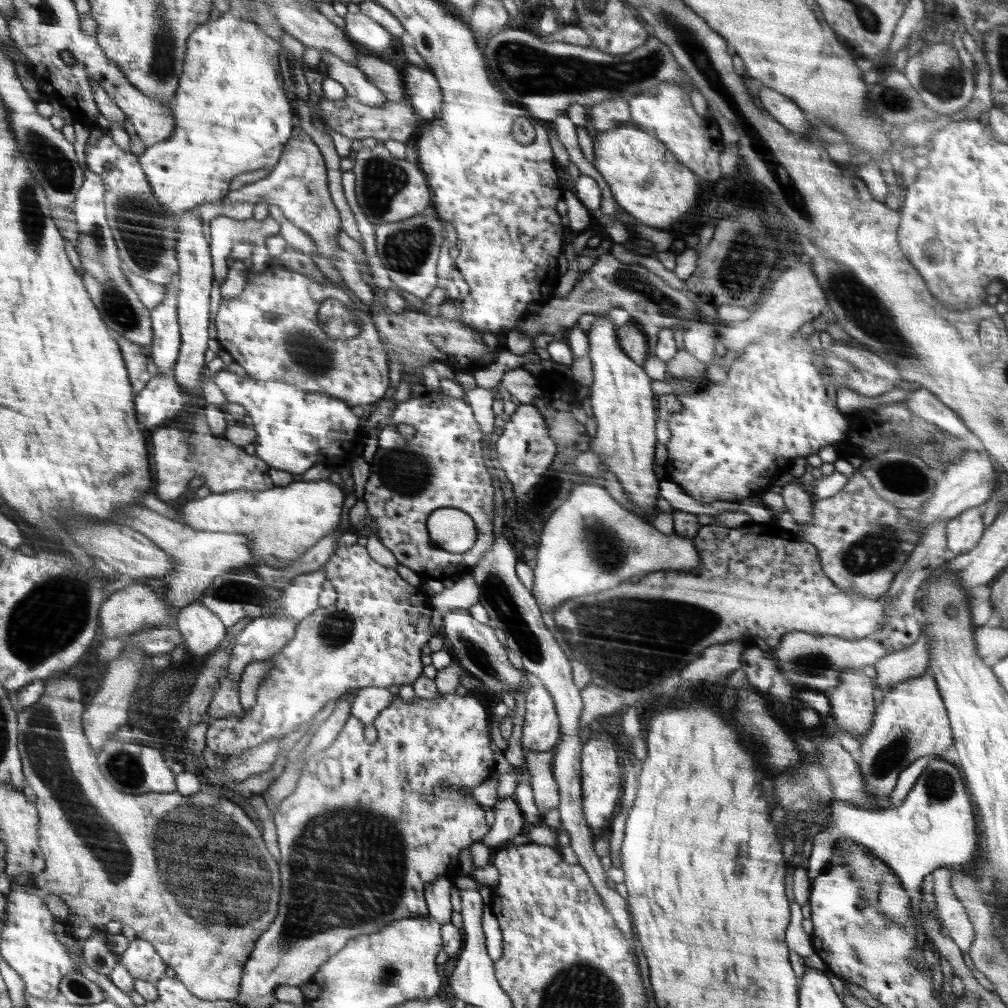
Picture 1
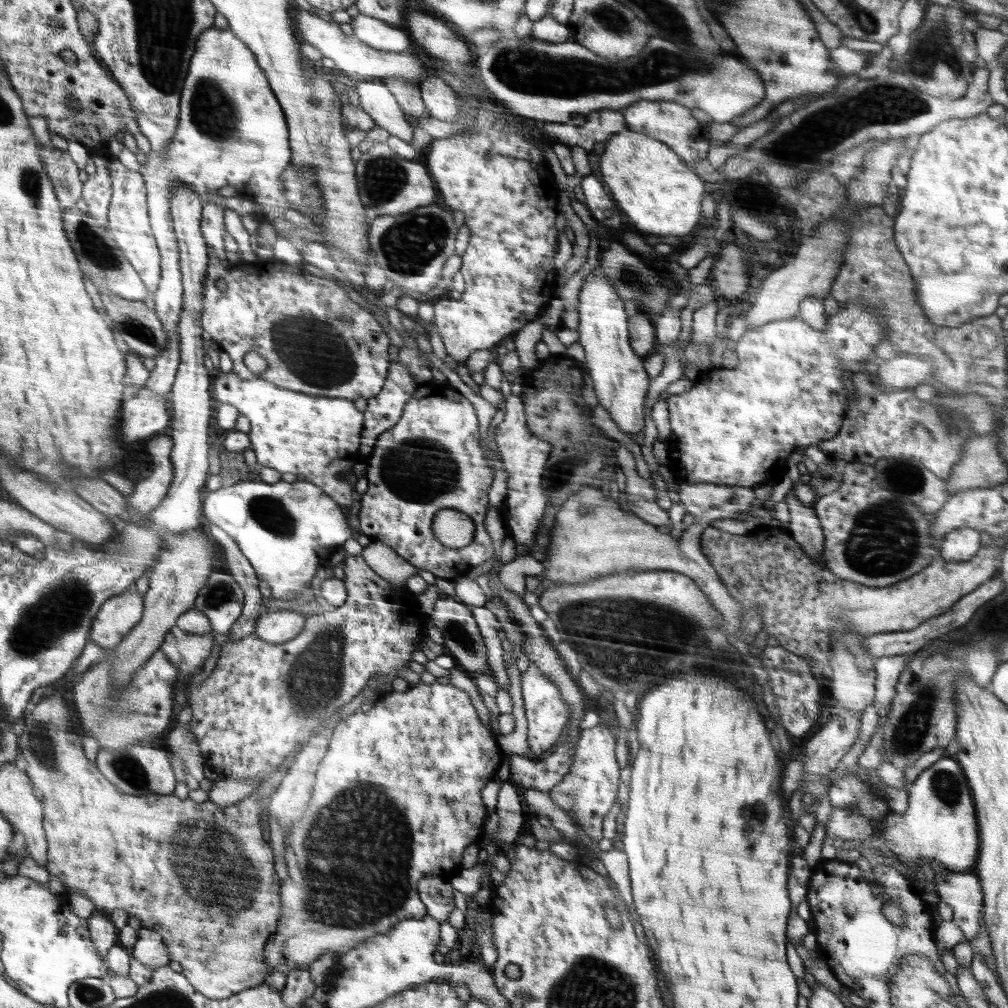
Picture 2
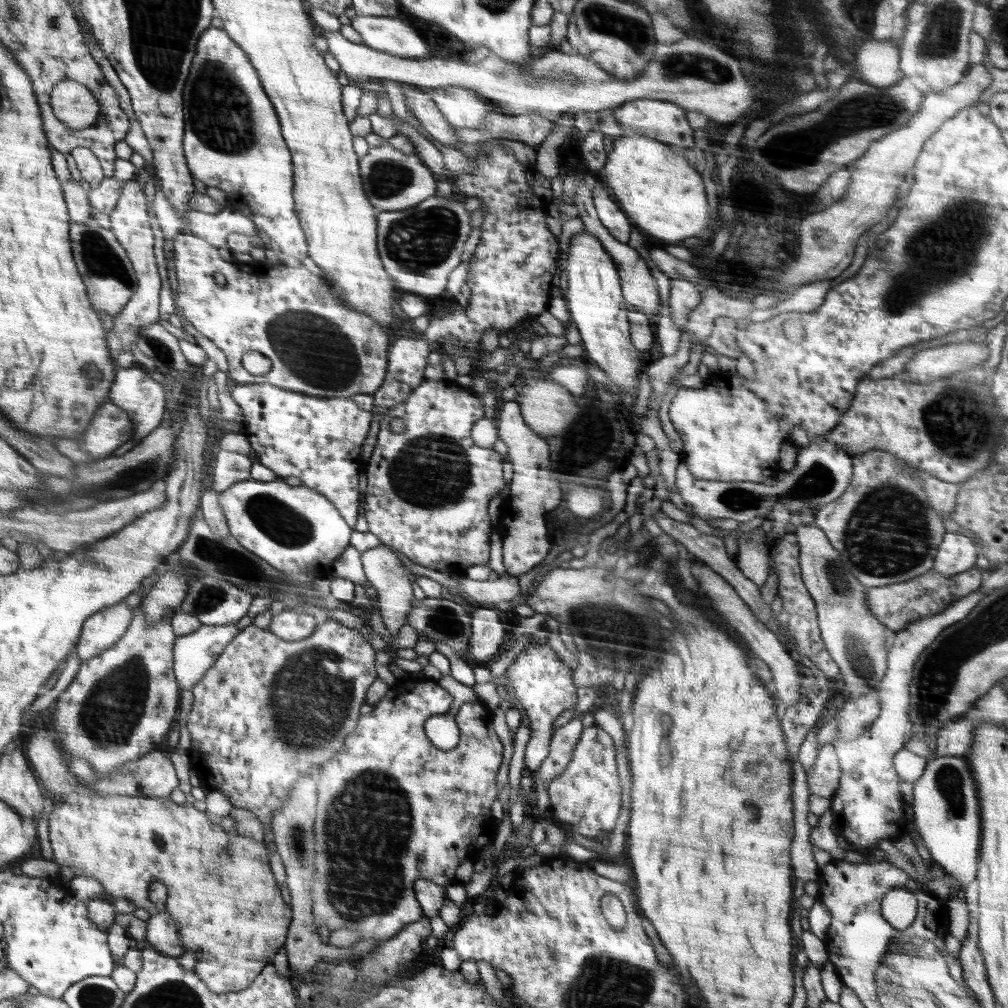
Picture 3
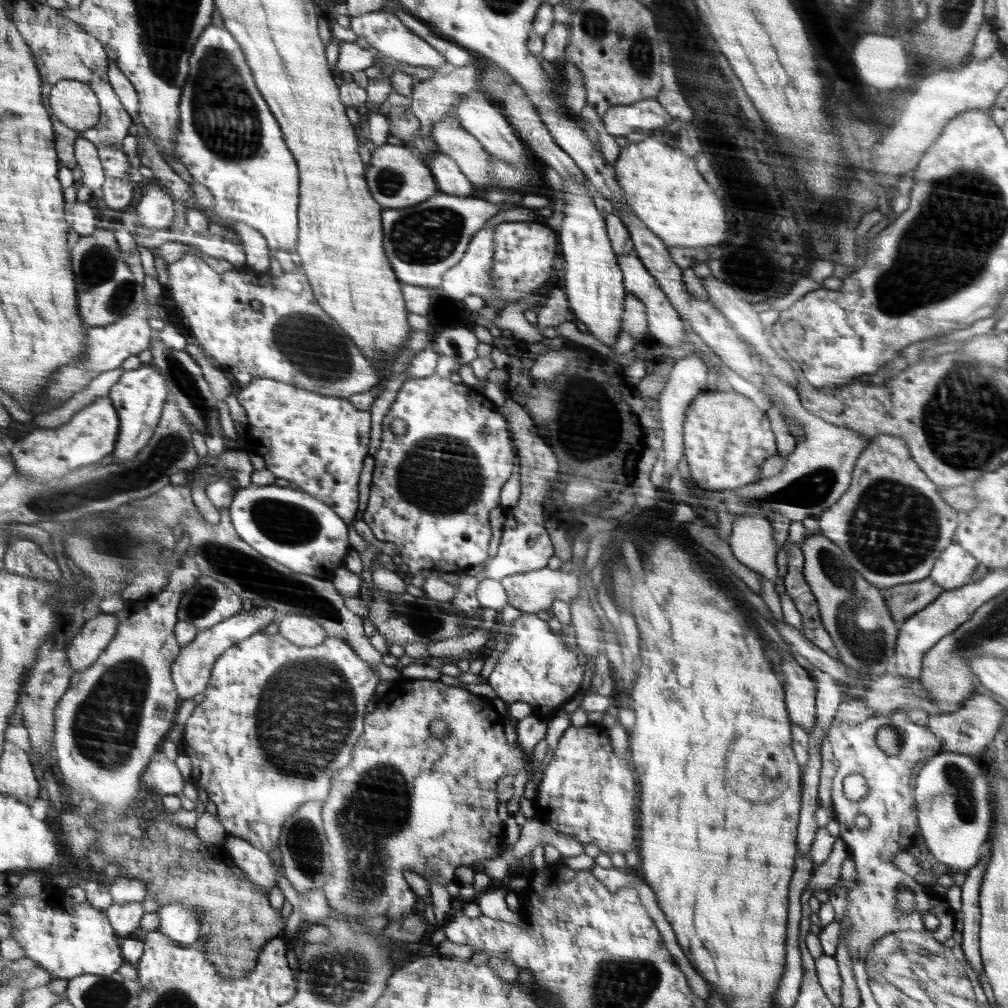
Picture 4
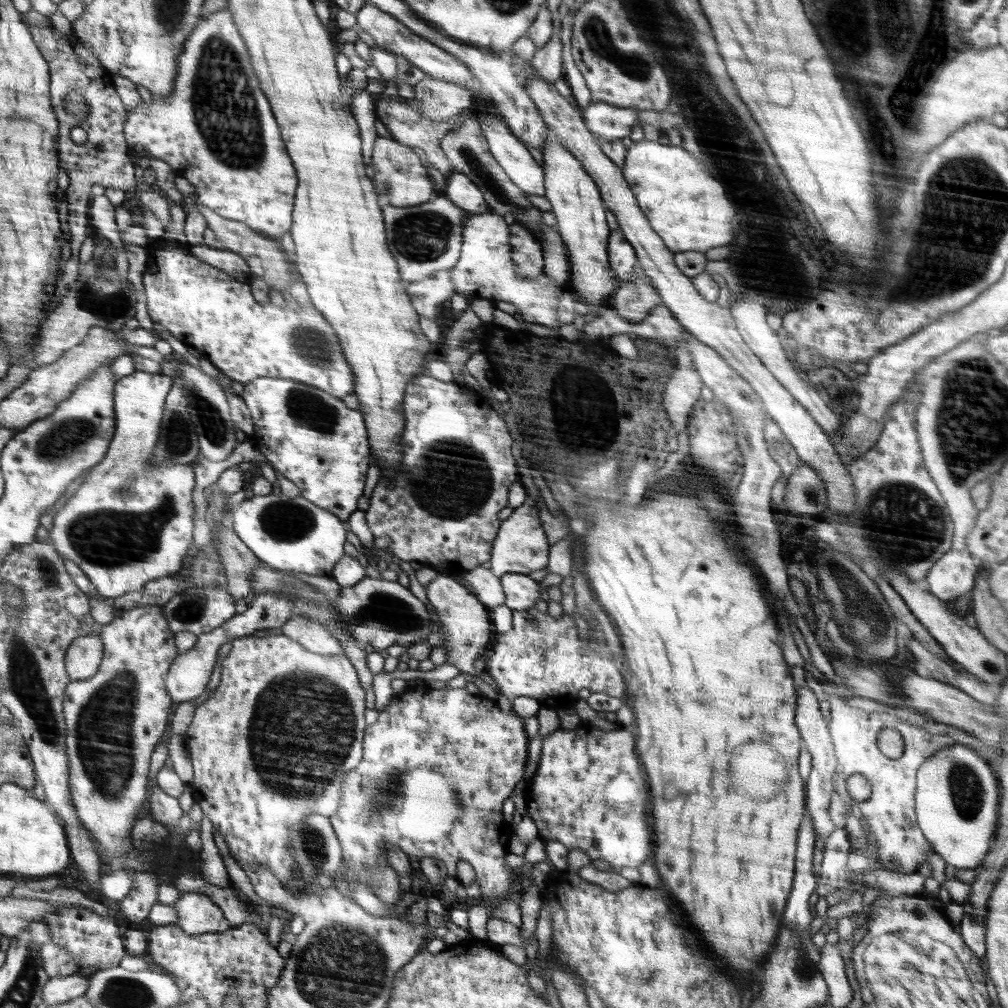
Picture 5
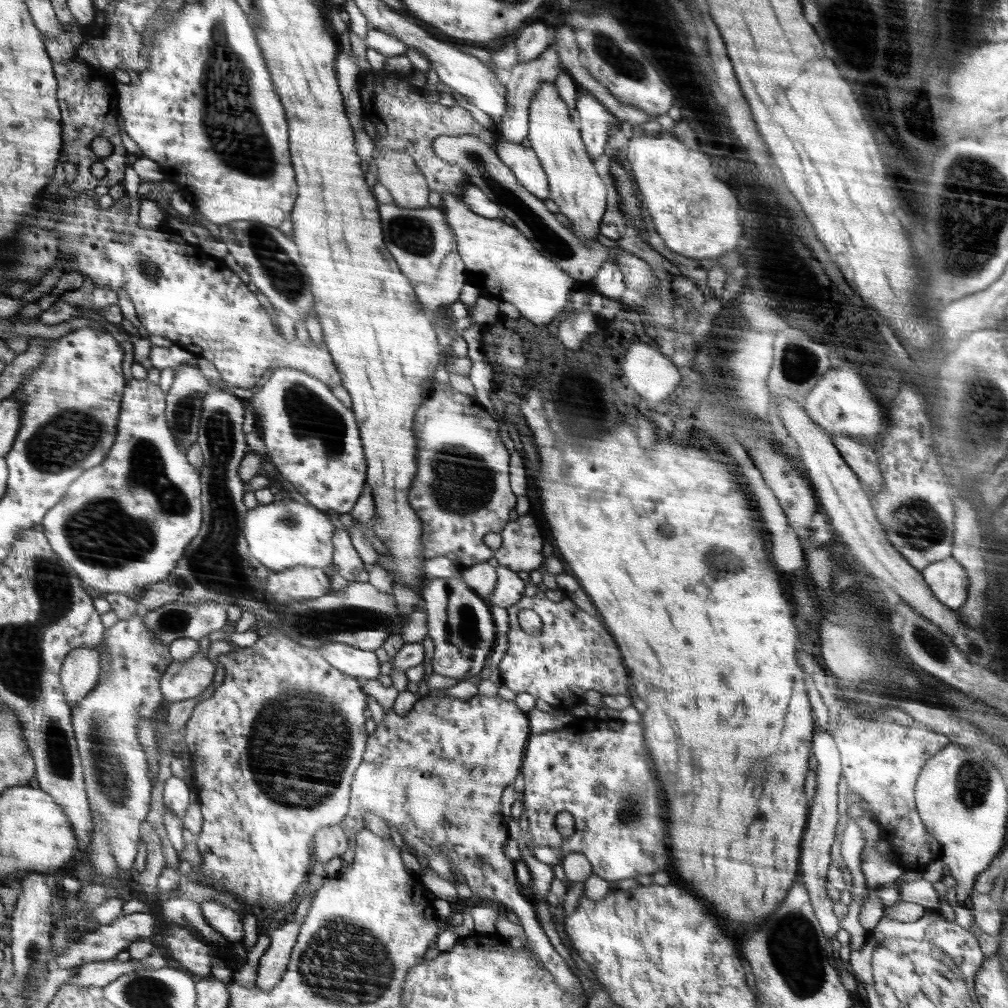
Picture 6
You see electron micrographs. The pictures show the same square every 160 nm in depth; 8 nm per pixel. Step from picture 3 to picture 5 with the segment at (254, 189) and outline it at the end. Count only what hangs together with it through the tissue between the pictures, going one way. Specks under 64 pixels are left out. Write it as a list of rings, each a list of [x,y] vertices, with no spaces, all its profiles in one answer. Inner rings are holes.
[[[228,9],[202,17],[178,57],[173,91],[168,96],[151,98],[150,104],[142,100],[134,109],[128,108],[124,136],[133,152],[164,160],[194,186],[197,200],[216,214],[228,220],[240,220],[274,240],[292,231],[297,173],[280,138],[280,126],[268,98],[260,90],[245,42]]]

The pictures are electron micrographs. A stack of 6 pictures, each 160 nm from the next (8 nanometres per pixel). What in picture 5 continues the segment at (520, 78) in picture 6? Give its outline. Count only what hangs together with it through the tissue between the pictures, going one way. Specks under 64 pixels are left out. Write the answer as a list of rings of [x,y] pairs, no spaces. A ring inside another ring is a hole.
[[[554,33],[544,46],[537,49],[536,54],[528,62],[537,77],[551,83],[554,83],[558,78],[564,78],[560,34]]]

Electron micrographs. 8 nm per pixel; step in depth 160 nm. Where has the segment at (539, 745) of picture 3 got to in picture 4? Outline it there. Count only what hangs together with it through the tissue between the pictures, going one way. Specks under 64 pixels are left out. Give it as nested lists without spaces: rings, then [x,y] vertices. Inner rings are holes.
[[[522,613],[520,618],[512,622],[510,631],[510,642],[499,656],[499,660],[490,676],[486,679],[487,683],[494,688],[500,699],[508,704],[516,701],[524,701],[533,706],[534,714],[552,714],[556,708],[560,708],[566,700],[574,696],[574,692],[580,688],[584,680],[584,666],[578,664],[576,654],[566,650],[564,642],[558,638],[558,634],[552,633],[548,622],[538,618],[536,613]]]

